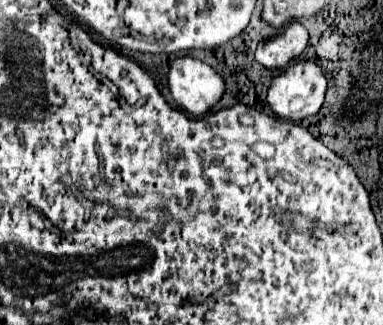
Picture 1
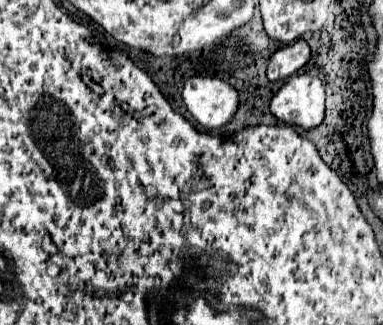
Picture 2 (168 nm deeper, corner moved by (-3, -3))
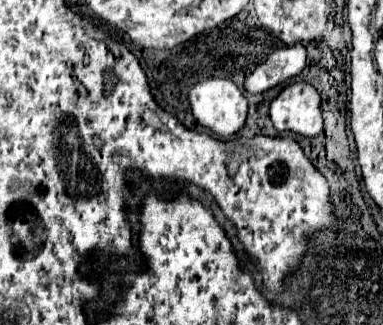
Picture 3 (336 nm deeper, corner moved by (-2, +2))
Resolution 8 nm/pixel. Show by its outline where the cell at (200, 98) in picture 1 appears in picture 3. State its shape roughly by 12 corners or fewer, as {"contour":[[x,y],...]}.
{"contour":[[226,78],[190,90],[194,118],[220,138],[248,116],[242,90]]}

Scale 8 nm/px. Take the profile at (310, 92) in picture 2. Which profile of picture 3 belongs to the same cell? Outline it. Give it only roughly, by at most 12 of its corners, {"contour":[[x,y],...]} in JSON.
{"contour":[[288,84],[270,104],[278,132],[316,138],[320,96]]}

